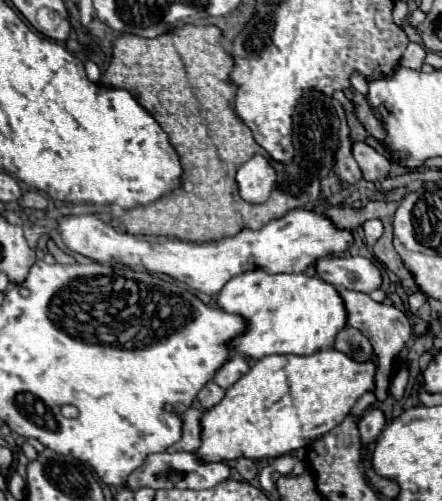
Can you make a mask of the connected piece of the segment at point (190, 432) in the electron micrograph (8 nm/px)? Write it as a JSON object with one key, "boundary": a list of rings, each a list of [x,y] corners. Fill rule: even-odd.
{"boundary":[[[189,408],[185,412],[185,422],[183,422],[183,438],[169,446],[167,452],[191,452],[201,446],[201,418],[203,410],[199,408]]]}

